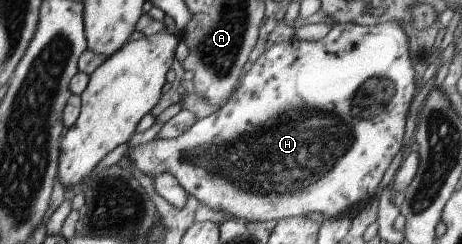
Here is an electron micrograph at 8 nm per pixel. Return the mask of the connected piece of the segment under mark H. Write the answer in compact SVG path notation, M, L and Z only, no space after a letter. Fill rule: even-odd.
M386 21L386 23L369 26L339 23L331 27L328 33L317 42L292 40L288 43L275 43L270 47L265 47L262 55L254 61L254 64L242 77L240 85L230 99L217 111L196 120L196 123L188 131L178 137L154 138L143 144L139 141L138 145L127 147L126 158L131 169L136 168L150 177L156 177L160 173L170 173L182 189L193 195L194 199L214 211L223 211L227 217L243 222L265 222L266 220L275 222L277 219L290 216L305 216L306 213L320 213L322 221L338 218L346 214L346 211L350 211L352 207L365 206L370 199L374 199L386 168L402 146L406 115L415 88L414 68L410 63L408 43L406 43L406 35L402 31L400 21Z

